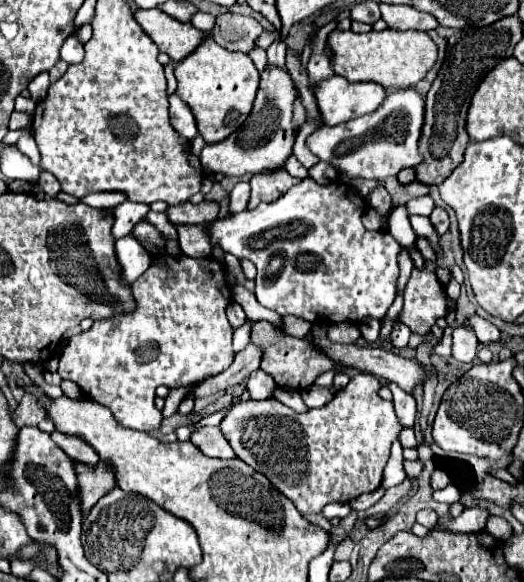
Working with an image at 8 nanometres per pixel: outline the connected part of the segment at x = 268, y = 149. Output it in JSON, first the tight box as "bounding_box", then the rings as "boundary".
{"bounding_box":[200,67,296,177],"boundary":[[[266,67],[260,75],[260,89],[254,101],[254,109],[248,115],[246,123],[234,131],[228,139],[212,145],[204,145],[200,151],[202,167],[222,173],[242,177],[244,173],[262,173],[274,171],[284,165],[292,153],[294,127],[292,127],[292,103],[296,99],[296,87],[286,69]]]}

